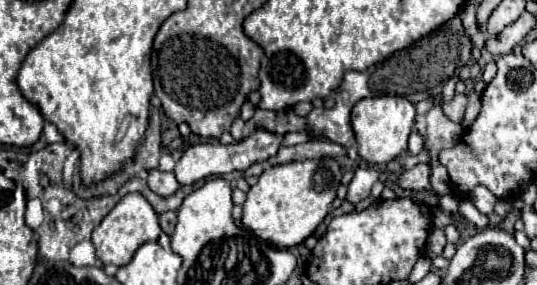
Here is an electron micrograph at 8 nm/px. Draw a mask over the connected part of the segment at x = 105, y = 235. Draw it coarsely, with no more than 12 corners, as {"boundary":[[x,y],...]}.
{"boundary":[[140,193],[92,231],[98,259],[118,267],[162,233]]}

